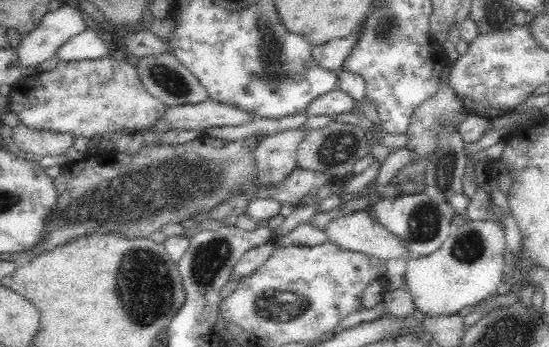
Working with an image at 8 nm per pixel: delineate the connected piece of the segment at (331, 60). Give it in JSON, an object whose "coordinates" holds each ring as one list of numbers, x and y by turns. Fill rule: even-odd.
{"coordinates":[[359,25,355,31,346,38,335,38,334,40,328,41,327,43,313,46,311,49,311,60,315,61,322,69,327,69,328,71,339,71,344,63,344,59,351,53,355,41,359,39,359,28,362,26]]}

